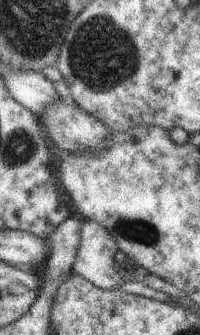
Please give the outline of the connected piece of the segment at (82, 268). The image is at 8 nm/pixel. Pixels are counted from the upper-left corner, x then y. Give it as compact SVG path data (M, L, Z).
M84 221L78 231L72 275L83 277L103 290L116 290L126 276L114 261L118 247L112 235L96 222Z

